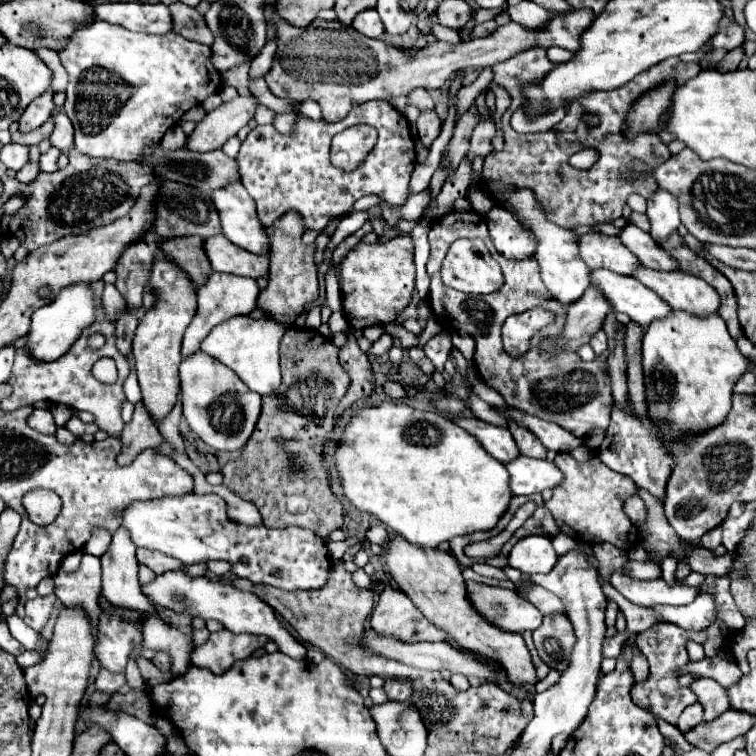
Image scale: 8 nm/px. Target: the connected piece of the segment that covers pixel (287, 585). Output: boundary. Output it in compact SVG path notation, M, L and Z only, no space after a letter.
M192 493L186 497L134 503L134 507L128 509L130 511L124 511L122 525L128 527L134 545L162 551L180 559L184 565L222 559L232 563L232 575L282 591L322 589L332 571L328 549L314 531L302 527L268 529L264 525L232 521L226 513L226 501L218 495Z

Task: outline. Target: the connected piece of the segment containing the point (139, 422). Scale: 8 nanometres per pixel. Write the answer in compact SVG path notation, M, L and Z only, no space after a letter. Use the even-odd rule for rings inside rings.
M142 403L136 405L134 409L134 417L130 423L124 425L124 435L122 439L122 455L118 457L118 463L128 463L134 459L134 453L140 453L148 447L156 447L160 445L164 439L158 431L156 421L150 417L150 413L146 411L146 407Z

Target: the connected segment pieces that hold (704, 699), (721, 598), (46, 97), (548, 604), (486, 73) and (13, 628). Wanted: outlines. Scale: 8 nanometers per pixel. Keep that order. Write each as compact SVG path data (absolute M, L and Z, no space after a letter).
M696 679L692 683L692 691L698 695L698 701L704 707L704 723L714 721L724 711L730 709L730 699L726 689L720 687L714 679Z
M718 577L716 585L708 589L708 593L714 599L716 605L716 617L730 629L730 631L740 631L744 627L744 617L736 609L736 603L730 593L730 579L728 577Z
M48 87L46 91L44 91L44 95L40 95L38 99L34 99L28 107L26 107L26 111L22 113L22 117L20 117L20 131L22 133L28 133L28 131L32 131L32 129L36 129L36 127L40 127L42 123L46 123L48 121L48 117L52 115L52 111L54 111L54 101L52 101L52 87Z
M530 587L530 591L528 591L526 599L528 599L534 607L538 607L538 611L540 611L542 615L566 613L566 611L564 611L564 603L562 603L556 595L552 595L552 593L544 591L542 587Z
M484 67L482 73L480 73L480 77L478 77L470 87L460 87L460 91L458 91L458 113L456 113L456 117L454 117L454 123L458 123L458 119L470 109L470 105L474 103L474 99L476 99L484 89L488 89L492 77L494 77L494 75L492 75L492 67Z
M18 615L8 617L8 629L28 651L32 651L36 647L36 641L40 641L40 635L36 631L32 631L28 625L24 625L24 621Z

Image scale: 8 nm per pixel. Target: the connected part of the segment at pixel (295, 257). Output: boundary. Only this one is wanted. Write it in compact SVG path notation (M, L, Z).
M288 211L272 227L266 229L272 251L270 251L270 283L258 297L258 307L272 315L274 321L294 325L296 317L304 311L304 305L318 299L318 273L316 273L316 245L302 243L306 225L298 211Z

